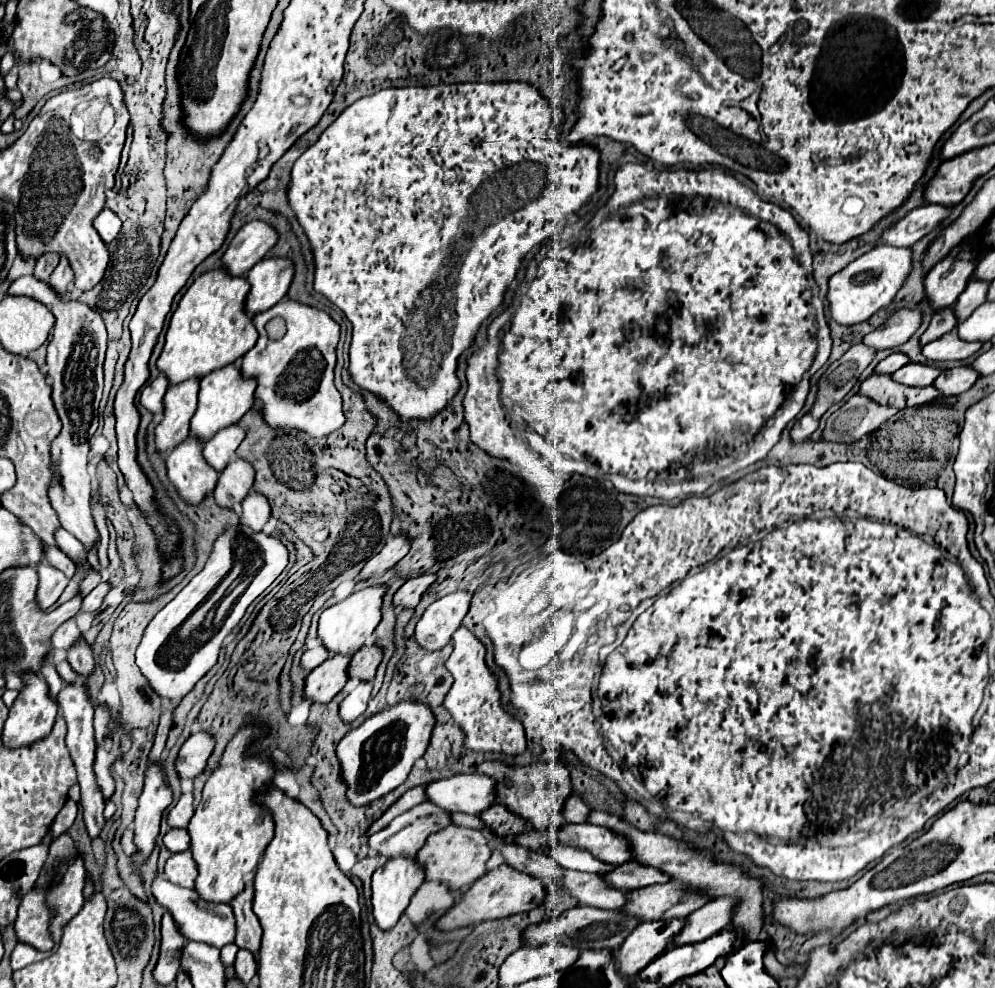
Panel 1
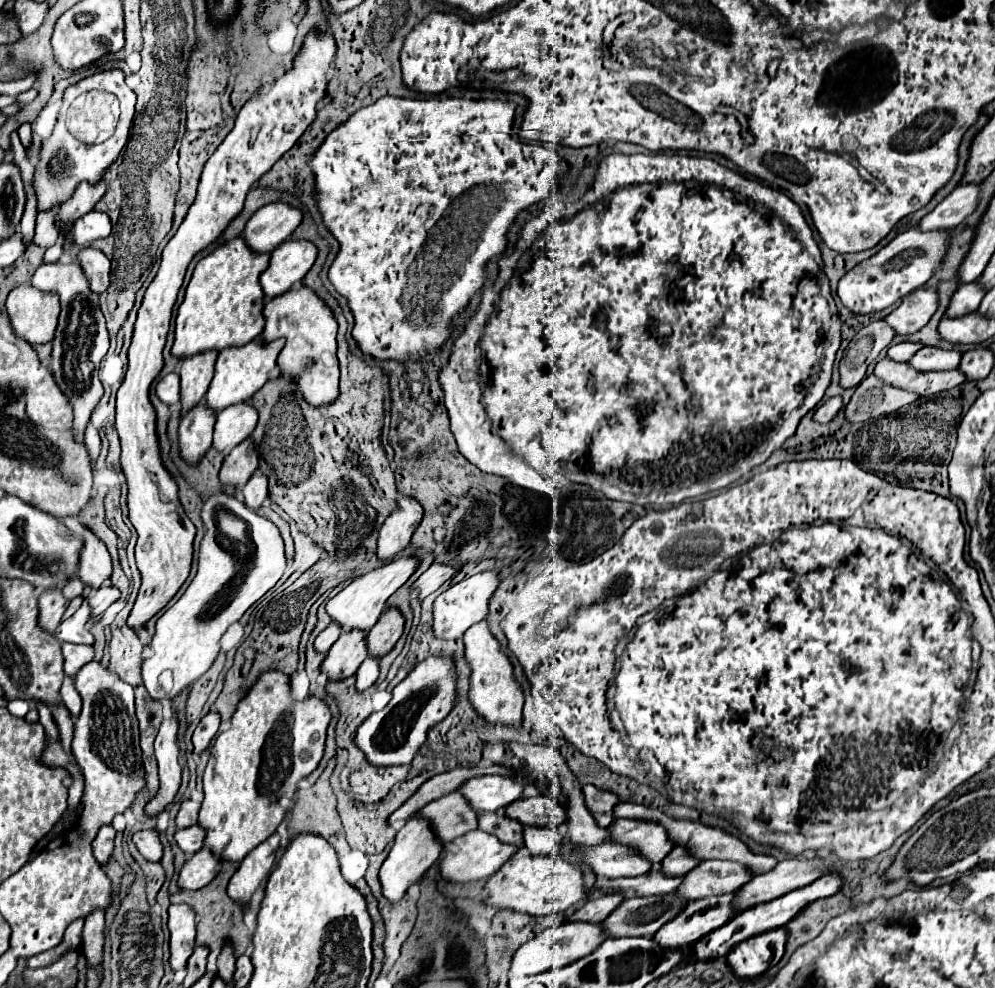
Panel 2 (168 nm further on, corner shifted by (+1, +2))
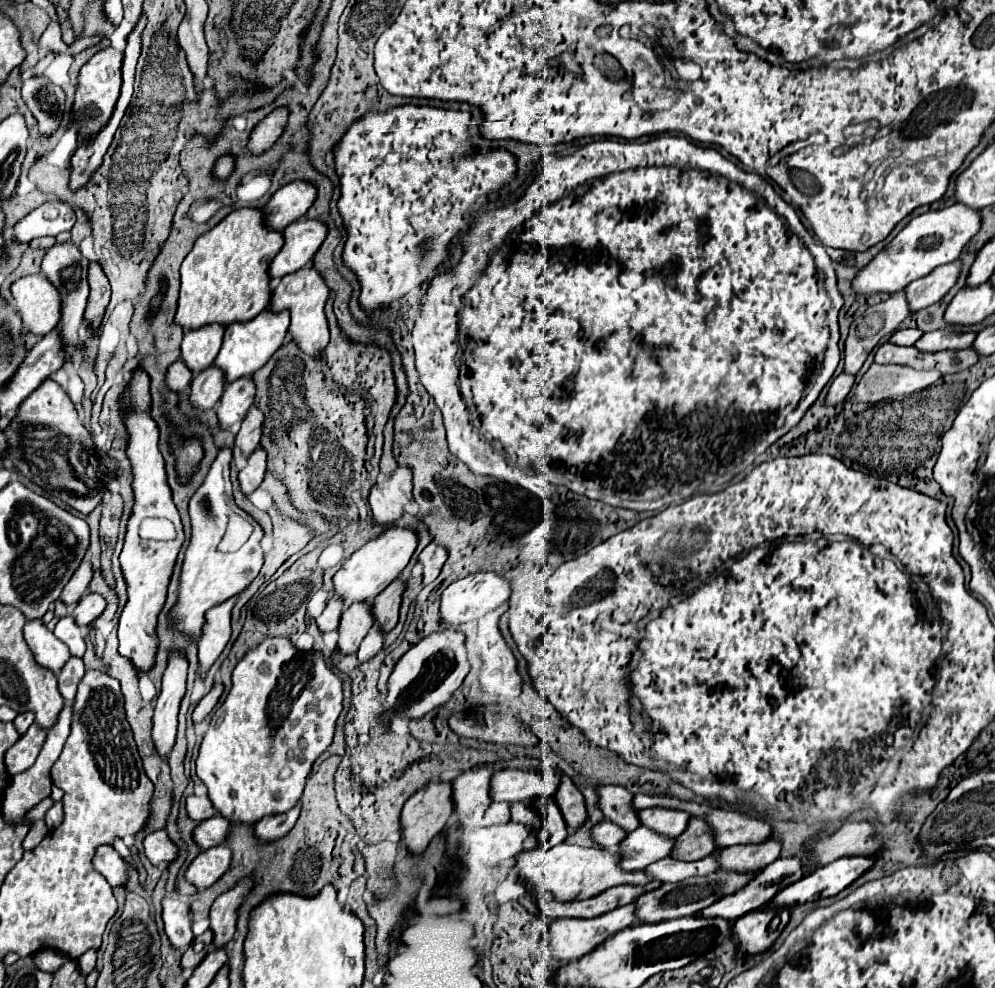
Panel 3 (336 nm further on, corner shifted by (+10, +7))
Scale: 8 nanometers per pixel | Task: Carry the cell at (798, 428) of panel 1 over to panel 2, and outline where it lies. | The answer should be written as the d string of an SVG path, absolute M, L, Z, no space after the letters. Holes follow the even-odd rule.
M837 395L837 397L831 397L827 399L817 411L815 411L815 421L819 423L829 423L839 411L843 409L843 399Z

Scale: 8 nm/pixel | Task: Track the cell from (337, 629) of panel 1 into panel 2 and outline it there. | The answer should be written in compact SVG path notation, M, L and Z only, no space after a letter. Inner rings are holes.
M395 557L381 567L373 569L361 577L355 577L343 591L339 591L327 603L327 613L333 617L333 621L337 621L343 627L343 633L351 631L351 629L369 631L377 623L379 615L383 613L385 601L415 573L417 565L419 565L417 557Z

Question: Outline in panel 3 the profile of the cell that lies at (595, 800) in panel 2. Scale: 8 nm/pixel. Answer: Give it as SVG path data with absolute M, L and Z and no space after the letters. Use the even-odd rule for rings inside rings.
M598 786L598 806L606 820L618 824L622 830L632 832L640 826L636 810L630 806L632 794L622 786Z

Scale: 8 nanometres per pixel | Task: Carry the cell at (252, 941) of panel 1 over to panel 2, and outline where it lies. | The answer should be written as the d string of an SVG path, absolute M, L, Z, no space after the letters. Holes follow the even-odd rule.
M273 833L259 847L255 847L251 853L245 855L237 873L229 881L229 895L235 901L247 903L253 897L261 879L271 873L271 867L277 859L277 851L279 851L279 841L281 841L281 837L277 833Z

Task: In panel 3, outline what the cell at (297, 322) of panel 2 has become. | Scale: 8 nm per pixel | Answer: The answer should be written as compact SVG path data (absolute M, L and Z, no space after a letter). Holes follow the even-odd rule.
M304 266L298 272L292 272L280 280L280 284L272 290L272 298L268 306L268 310L272 312L282 312L282 310L290 312L290 318L292 318L290 328L288 328L290 342L294 342L304 354L308 354L314 360L322 356L328 344L328 324L324 316L326 300L328 300L328 286L324 284L324 280L314 268Z

